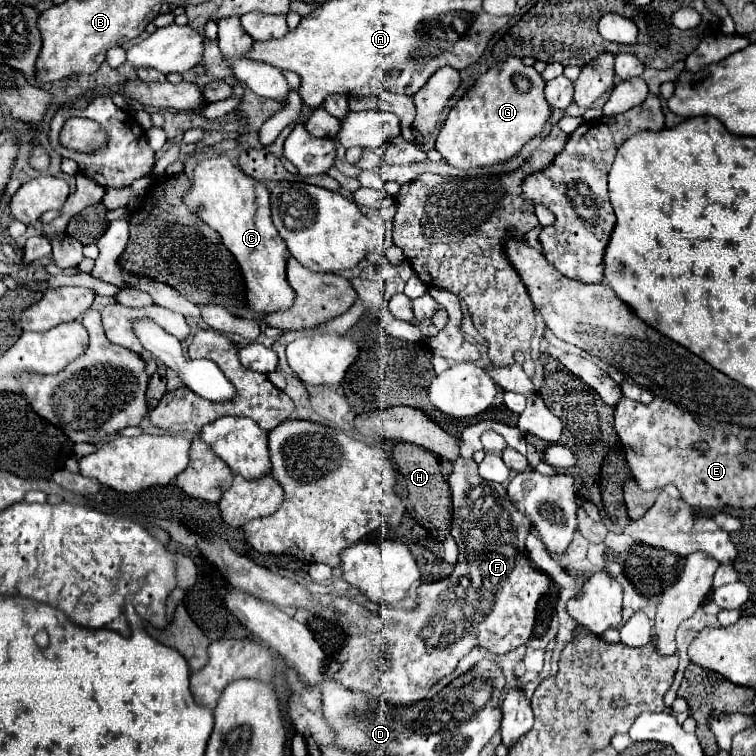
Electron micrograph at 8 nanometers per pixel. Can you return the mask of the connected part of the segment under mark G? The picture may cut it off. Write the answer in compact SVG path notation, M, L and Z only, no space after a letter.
M507 57L497 63L451 107L447 119L439 125L435 143L437 151L453 167L461 169L485 167L515 157L519 149L539 135L543 125L549 121L551 107L543 97L543 87L543 77L535 67L523 65L519 57Z

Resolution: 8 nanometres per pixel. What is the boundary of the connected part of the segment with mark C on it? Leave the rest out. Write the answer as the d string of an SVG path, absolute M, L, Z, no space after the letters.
M225 153L211 155L197 163L191 189L183 195L183 203L187 203L187 209L203 223L215 229L225 247L235 255L245 277L247 303L253 311L271 313L293 305L295 295L285 277L289 251L271 223L269 189L263 183L235 167Z

